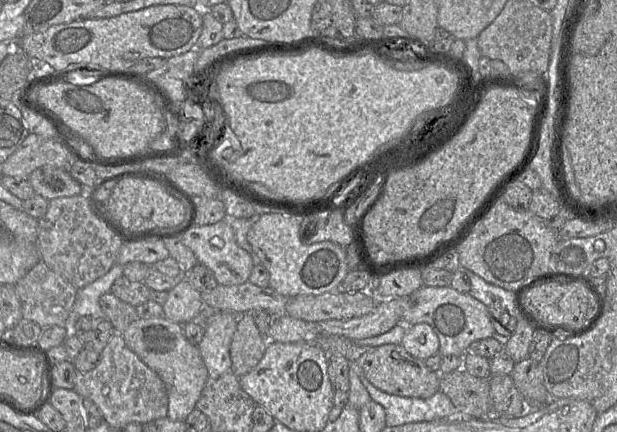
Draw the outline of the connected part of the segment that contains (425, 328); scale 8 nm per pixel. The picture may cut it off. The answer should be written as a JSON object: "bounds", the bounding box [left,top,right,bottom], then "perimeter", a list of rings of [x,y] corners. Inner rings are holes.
{"bounds":[402,323,439,360],"perimeter":[[[427,323],[408,325],[402,347],[414,358],[426,360],[439,353],[439,339]]]}

